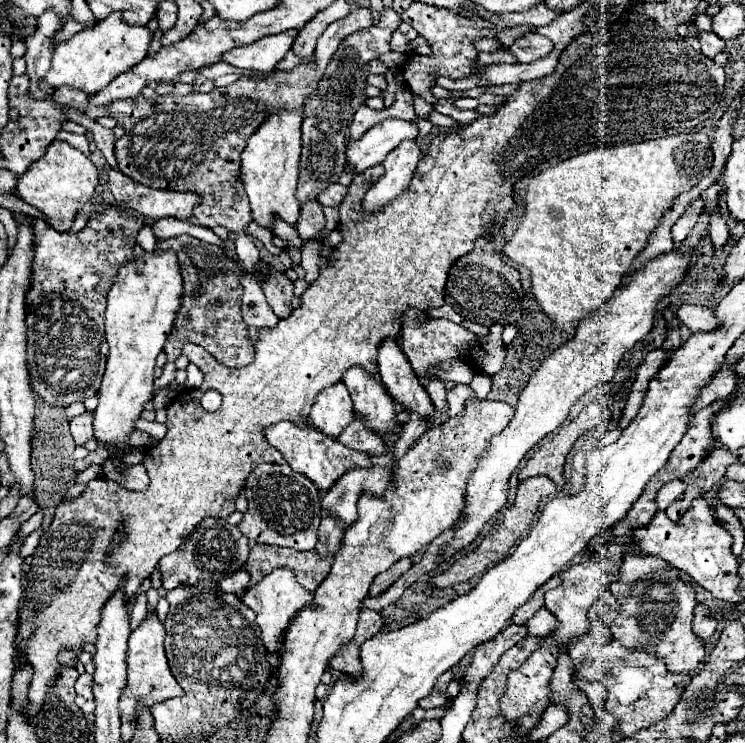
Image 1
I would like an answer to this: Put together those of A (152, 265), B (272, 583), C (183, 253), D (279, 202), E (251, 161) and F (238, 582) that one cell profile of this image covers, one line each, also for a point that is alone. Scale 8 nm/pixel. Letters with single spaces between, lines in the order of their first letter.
A
B
C
D E
F

